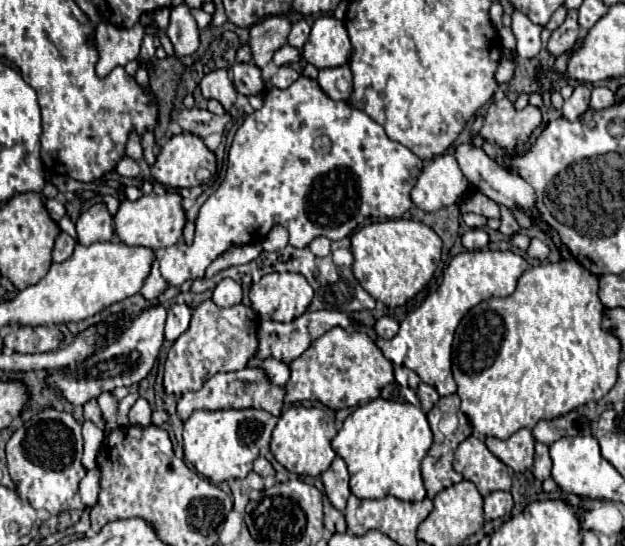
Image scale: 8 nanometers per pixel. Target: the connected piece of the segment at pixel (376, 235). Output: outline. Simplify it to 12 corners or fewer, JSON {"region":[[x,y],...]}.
{"region":[[410,218],[350,236],[352,272],[388,308],[432,278],[442,240]]}

